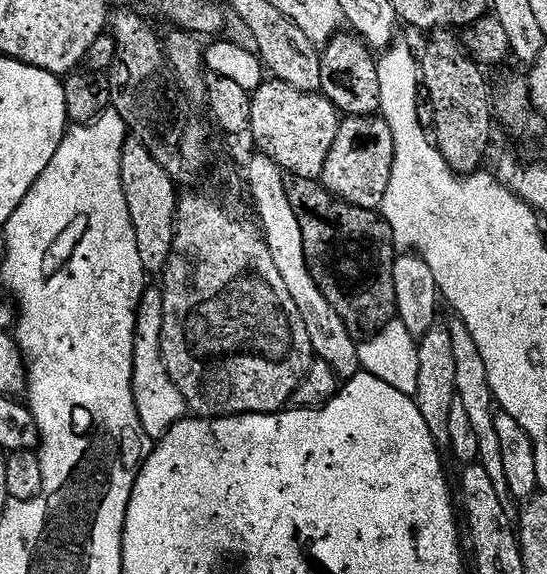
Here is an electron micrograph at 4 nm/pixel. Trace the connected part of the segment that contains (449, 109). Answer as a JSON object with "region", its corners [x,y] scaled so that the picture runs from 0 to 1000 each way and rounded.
{"region":[[[826,51],[790,54],[782,61],[784,75],[779,77],[777,89],[768,89],[766,113],[773,131],[775,162],[788,174],[788,181],[795,181],[795,216],[788,223],[788,233],[797,258],[810,279],[817,279],[830,303],[856,307],[874,301],[885,291],[879,287],[887,282],[887,267],[894,261],[894,246],[901,240],[901,220],[905,221],[905,185],[898,176],[898,164],[894,171],[888,124],[857,99],[848,71],[828,59],[834,57]]]}

